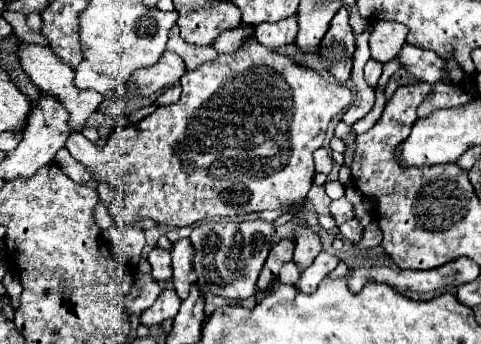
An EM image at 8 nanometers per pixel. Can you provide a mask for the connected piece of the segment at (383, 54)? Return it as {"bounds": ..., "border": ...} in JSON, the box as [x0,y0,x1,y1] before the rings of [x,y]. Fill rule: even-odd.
{"bounds":[369,21,407,63],"border":[[[377,21],[373,27],[373,33],[369,37],[371,47],[371,59],[377,59],[379,63],[391,61],[397,51],[405,45],[407,27],[395,21]]]}

